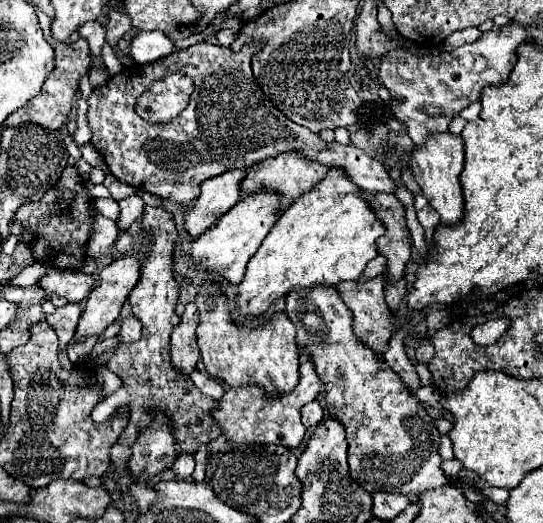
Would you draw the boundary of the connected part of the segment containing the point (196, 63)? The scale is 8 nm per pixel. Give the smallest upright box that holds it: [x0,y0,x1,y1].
[87,41,397,203]

